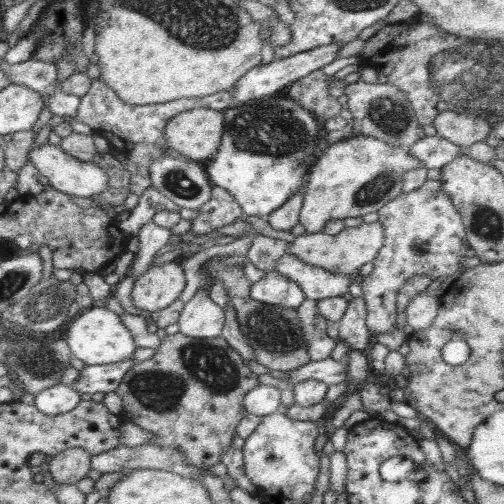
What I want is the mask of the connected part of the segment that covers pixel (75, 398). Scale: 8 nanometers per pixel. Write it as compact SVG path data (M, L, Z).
M64 381L56 386L51 386L35 395L34 406L43 412L56 416L56 414L66 414L74 410L80 404L81 393L76 392L70 385Z

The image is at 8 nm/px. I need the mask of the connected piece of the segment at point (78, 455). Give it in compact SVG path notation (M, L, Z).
M82 447L69 448L52 456L49 472L56 483L75 484L90 472L91 454Z

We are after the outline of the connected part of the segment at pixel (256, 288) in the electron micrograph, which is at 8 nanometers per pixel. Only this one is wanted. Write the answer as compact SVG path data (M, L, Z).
M272 270L252 283L250 296L262 303L297 309L307 298L298 283Z

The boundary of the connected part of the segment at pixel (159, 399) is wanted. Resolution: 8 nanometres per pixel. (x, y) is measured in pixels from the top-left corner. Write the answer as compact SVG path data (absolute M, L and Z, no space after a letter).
M178 333L163 335L162 340L151 360L134 364L115 390L122 399L123 421L140 426L152 436L156 434L149 444L178 450L192 466L210 468L220 464L222 452L232 447L232 440L236 438L236 426L249 413L242 402L246 392L259 385L258 374L252 372L242 355L231 348L224 338L190 338Z

